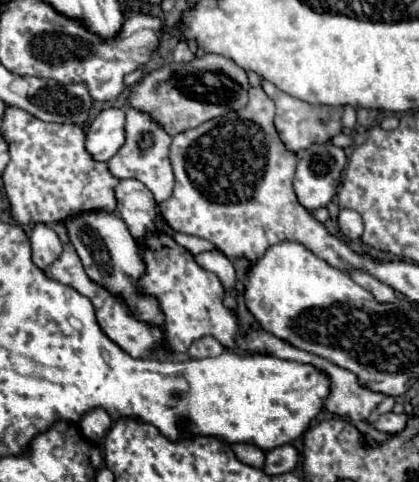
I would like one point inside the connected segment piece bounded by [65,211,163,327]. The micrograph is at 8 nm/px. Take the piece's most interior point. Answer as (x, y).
(110, 255)

